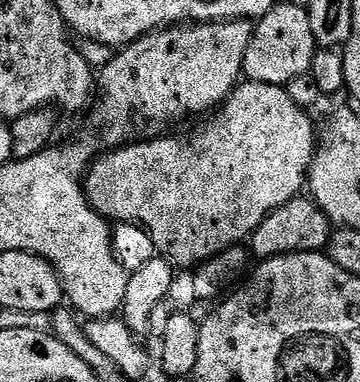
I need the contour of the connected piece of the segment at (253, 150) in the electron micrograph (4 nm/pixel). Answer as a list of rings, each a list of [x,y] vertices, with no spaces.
[[[248,79],[242,80],[240,84],[238,84],[237,88],[230,93],[229,98],[226,99],[223,104],[210,116],[208,119],[210,121],[205,121],[202,123],[198,129],[193,129],[190,133],[181,133],[178,137],[157,137],[154,141],[145,141],[142,145],[129,145],[126,144],[124,147],[117,147],[114,153],[105,153],[96,158],[89,166],[89,172],[85,177],[85,194],[87,195],[89,202],[91,203],[93,210],[97,213],[100,213],[102,217],[108,219],[113,223],[120,223],[123,221],[132,221],[135,225],[142,225],[143,228],[147,230],[147,232],[151,235],[151,239],[155,239],[155,247],[157,248],[158,254],[164,257],[165,260],[170,261],[174,267],[181,267],[181,265],[191,265],[191,267],[197,267],[201,265],[202,262],[209,261],[211,258],[218,256],[223,252],[226,248],[227,243],[241,243],[241,240],[248,238],[257,228],[259,227],[259,223],[263,223],[263,219],[267,219],[267,215],[271,215],[276,209],[279,207],[283,207],[283,203],[285,201],[289,201],[292,197],[298,196],[306,188],[307,178],[309,175],[309,167],[313,163],[313,156],[317,152],[317,146],[319,144],[319,133],[318,130],[313,130],[313,121],[308,112],[306,110],[300,109],[298,105],[295,103],[291,103],[291,95],[287,95],[287,91],[284,87],[280,85],[268,85],[267,83],[259,83],[258,81],[251,81]]]

